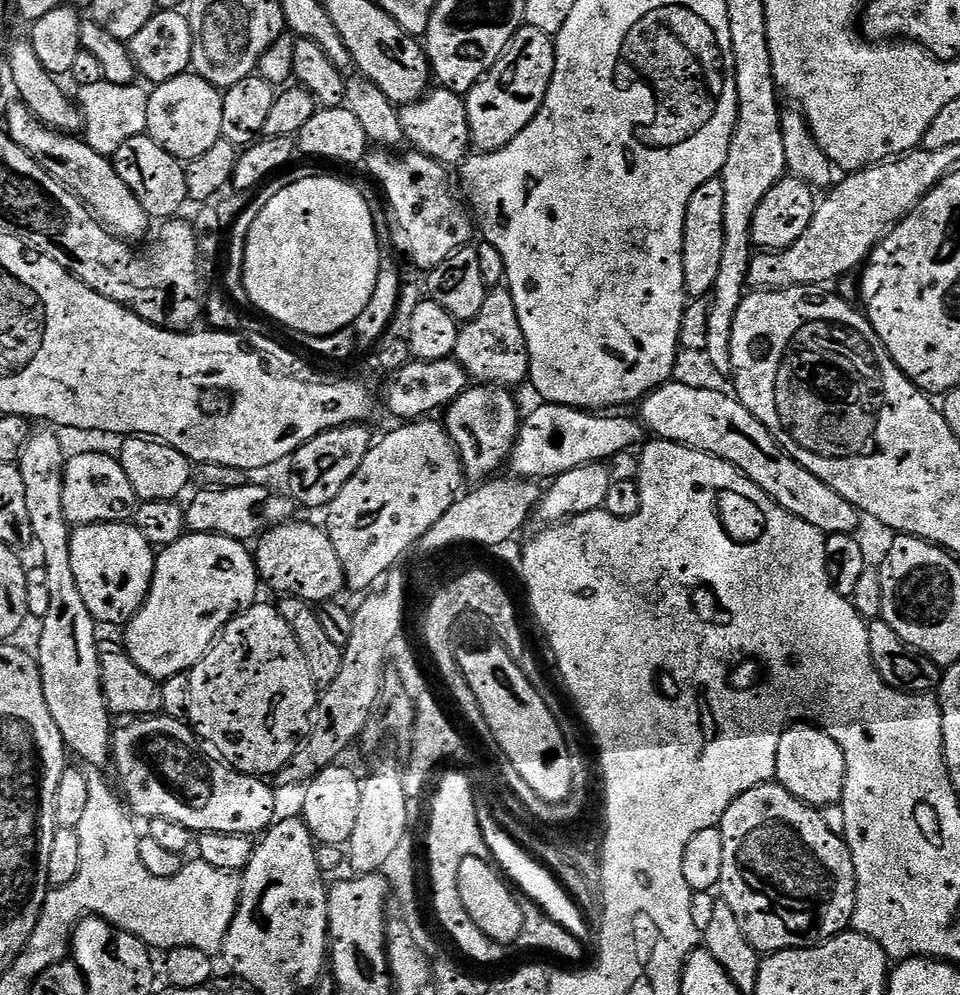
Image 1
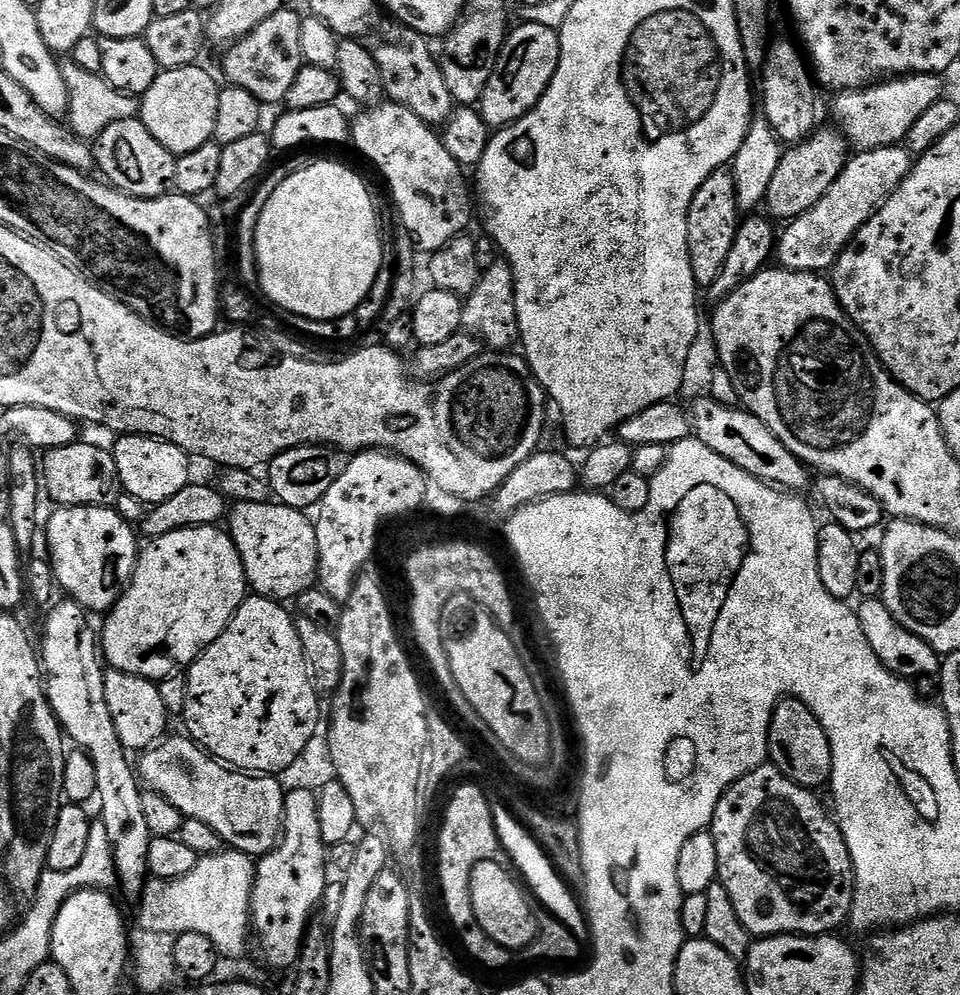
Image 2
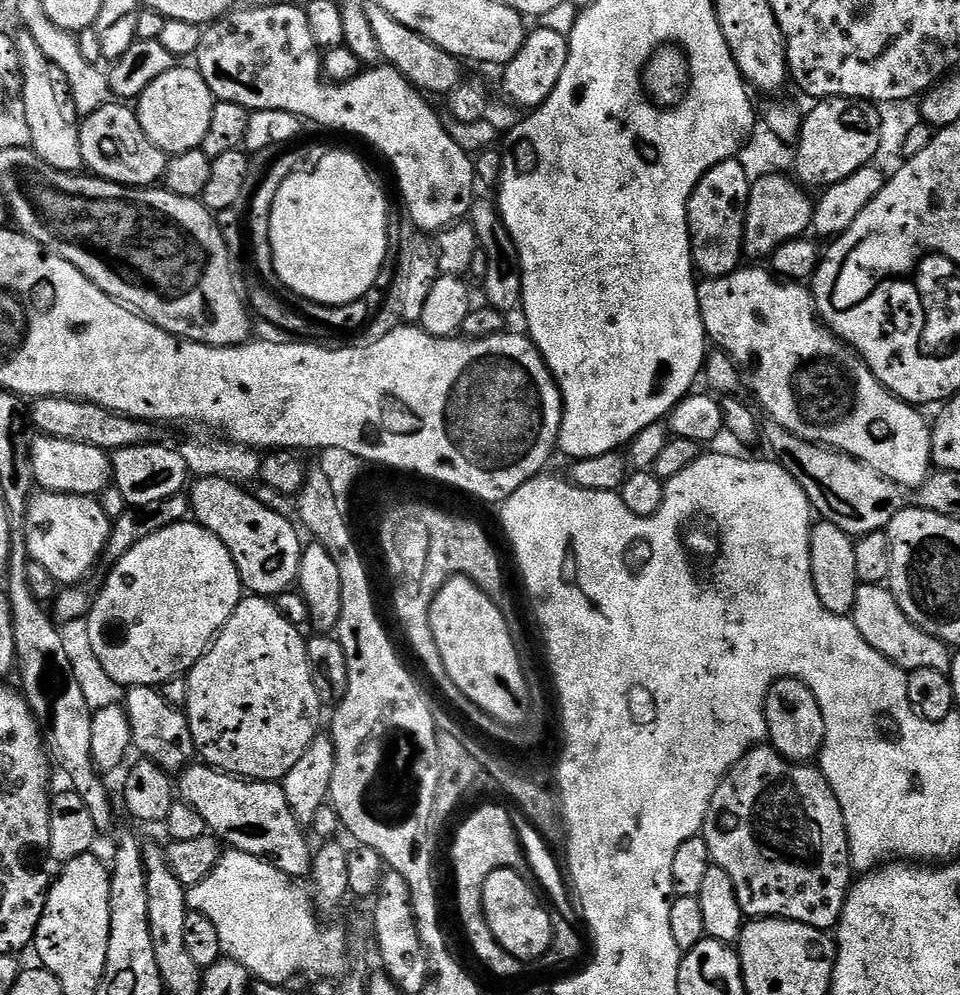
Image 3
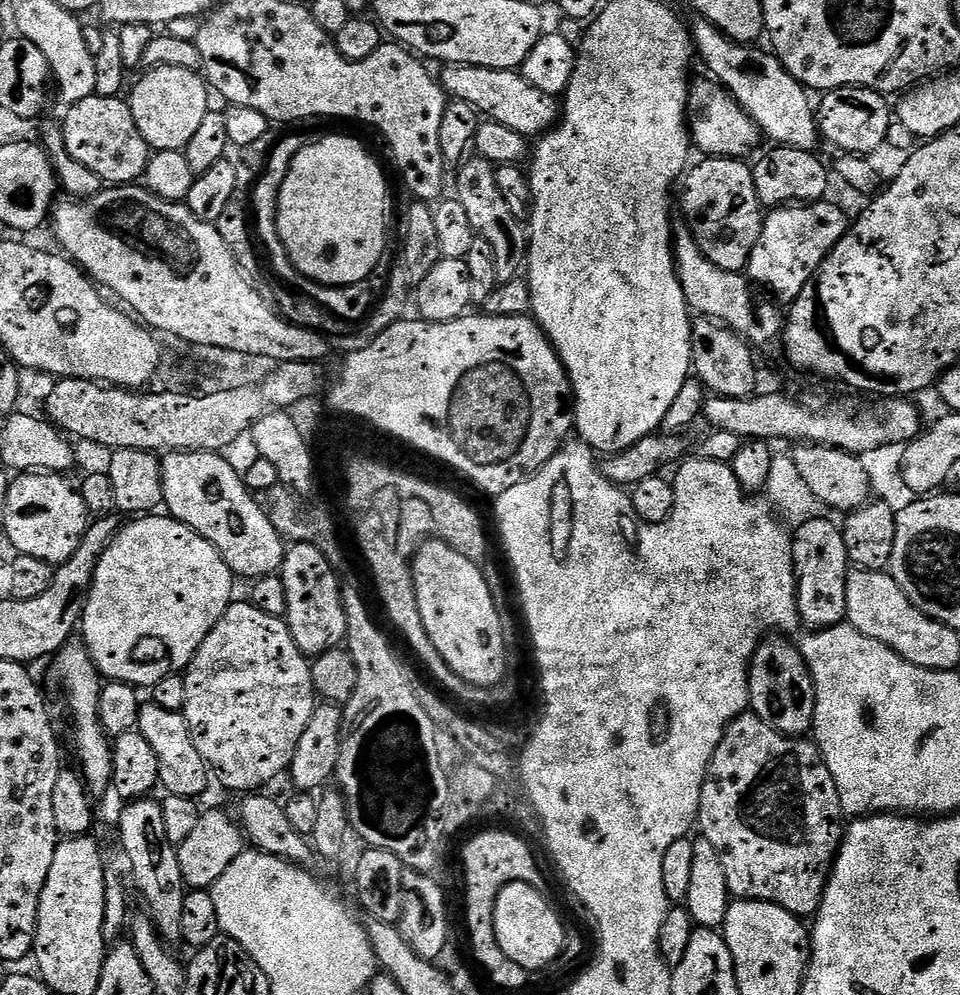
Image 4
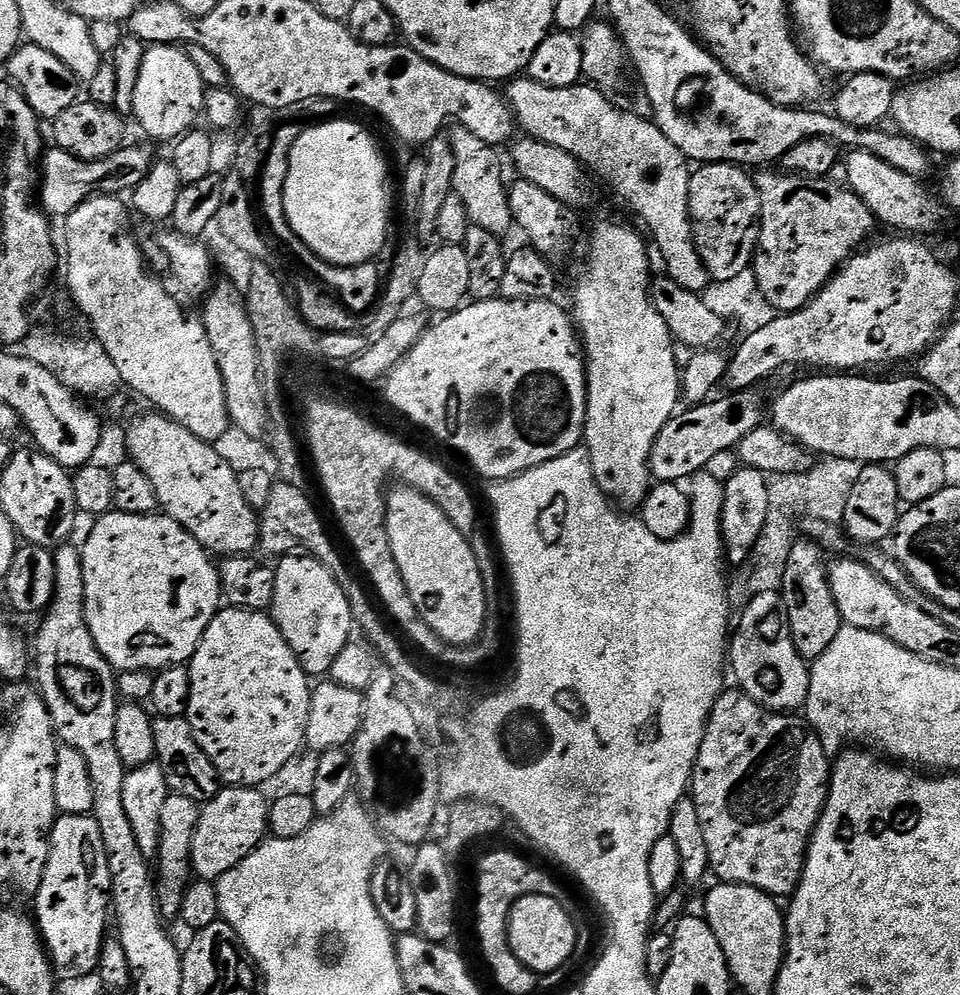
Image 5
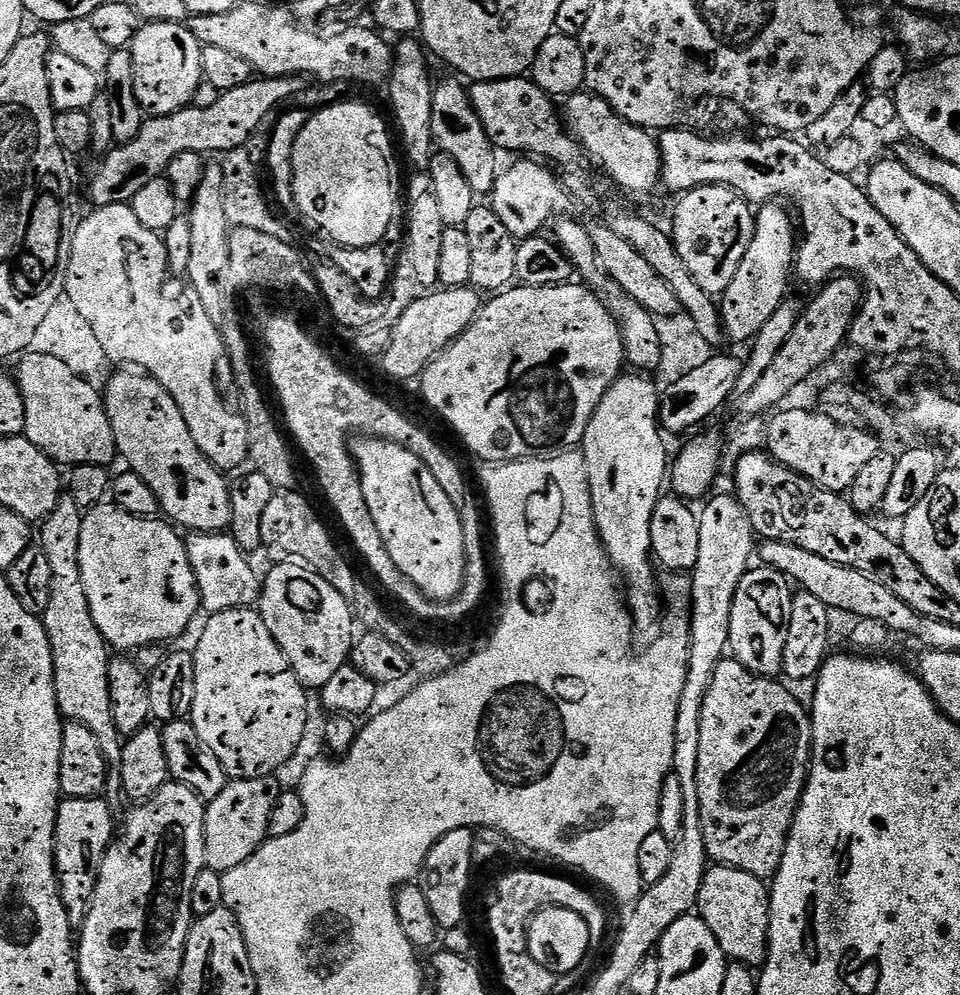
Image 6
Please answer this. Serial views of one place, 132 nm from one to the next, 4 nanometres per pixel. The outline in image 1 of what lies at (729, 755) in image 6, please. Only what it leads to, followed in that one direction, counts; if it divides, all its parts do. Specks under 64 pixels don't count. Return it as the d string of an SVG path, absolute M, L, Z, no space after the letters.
M769 782L746 790L726 810L720 819L722 843L726 845L722 858L722 878L718 885L719 899L734 910L742 934L761 954L771 954L791 948L814 948L832 940L852 923L856 909L856 875L854 858L843 835L824 821L825 813L803 804L790 790Z

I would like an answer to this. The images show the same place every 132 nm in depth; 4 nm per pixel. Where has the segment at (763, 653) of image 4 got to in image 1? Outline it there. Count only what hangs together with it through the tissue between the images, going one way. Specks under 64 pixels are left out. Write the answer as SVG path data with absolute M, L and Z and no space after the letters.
M793 722L778 738L776 751L775 783L780 784L803 804L811 804L817 810L828 810L831 804L839 805L844 799L846 782L846 758L842 746L830 738L824 729L811 722Z

